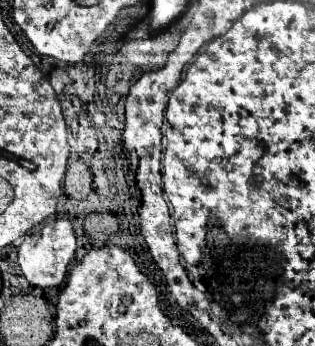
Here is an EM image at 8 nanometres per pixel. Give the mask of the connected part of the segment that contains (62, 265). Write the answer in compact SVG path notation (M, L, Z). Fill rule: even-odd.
M62 218L62 220L54 220L44 224L36 234L28 236L20 248L18 248L18 264L22 268L24 278L38 288L52 288L52 286L60 286L62 280L66 278L68 266L74 258L76 252L76 234L72 230L70 220Z

